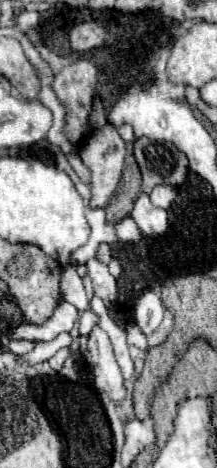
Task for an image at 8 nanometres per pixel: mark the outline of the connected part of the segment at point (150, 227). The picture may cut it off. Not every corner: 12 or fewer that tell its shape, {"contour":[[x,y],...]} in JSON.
{"contour":[[147,194],[135,200],[131,218],[145,236],[161,236],[167,214],[153,208]]}

